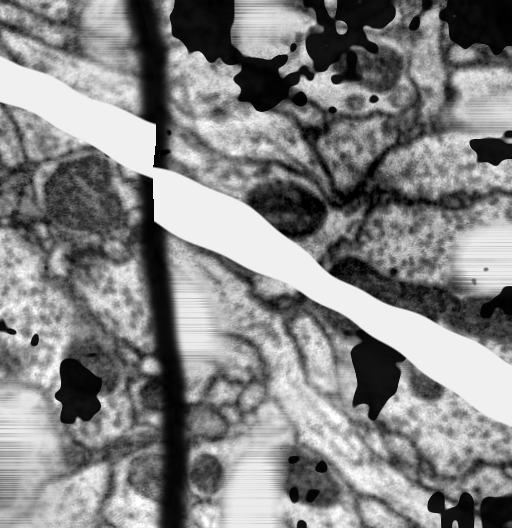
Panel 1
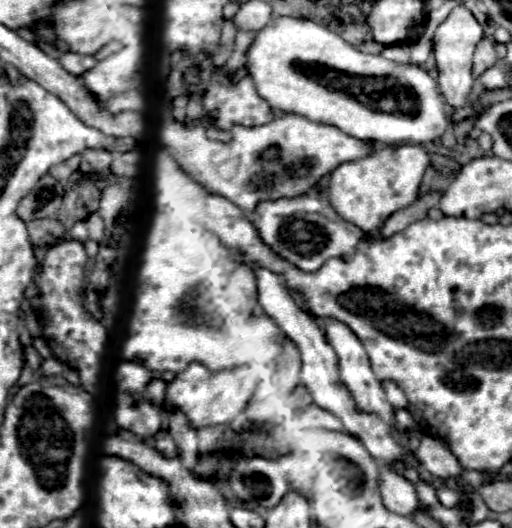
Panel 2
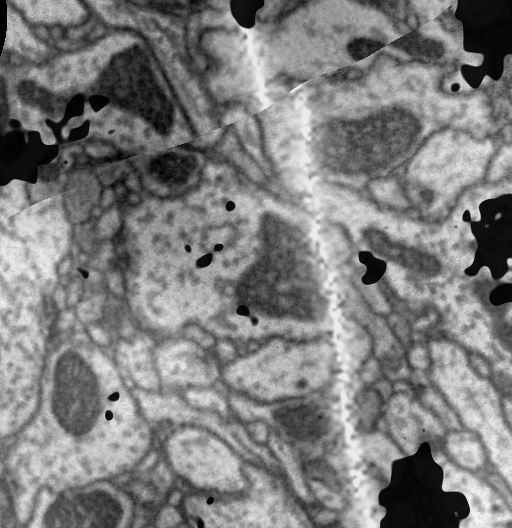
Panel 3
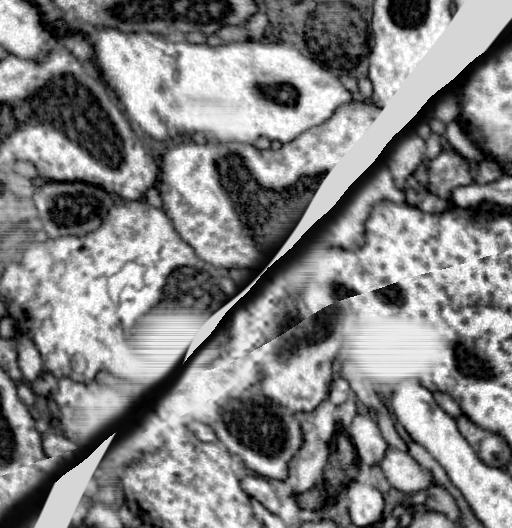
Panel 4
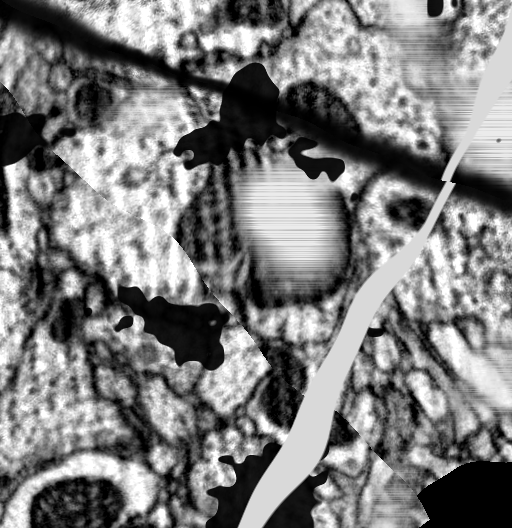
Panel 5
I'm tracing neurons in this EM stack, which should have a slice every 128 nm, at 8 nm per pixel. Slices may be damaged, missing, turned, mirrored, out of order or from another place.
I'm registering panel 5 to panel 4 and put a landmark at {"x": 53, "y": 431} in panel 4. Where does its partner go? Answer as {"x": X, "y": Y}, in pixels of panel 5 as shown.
{"x": 121, "y": 367}

